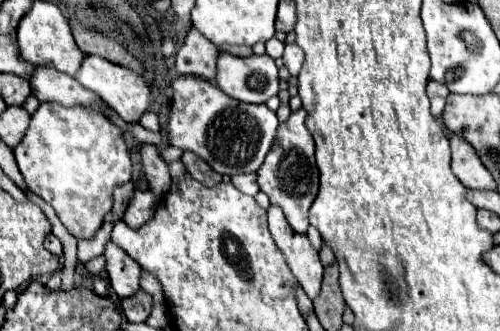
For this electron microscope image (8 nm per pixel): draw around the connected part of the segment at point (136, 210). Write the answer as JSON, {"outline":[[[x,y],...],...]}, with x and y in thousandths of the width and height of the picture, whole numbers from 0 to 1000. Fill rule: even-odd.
{"outline":[[[276,577],[264,589],[244,668],[256,686],[276,692],[308,656],[308,631],[312,631],[312,589],[304,577]]]}

